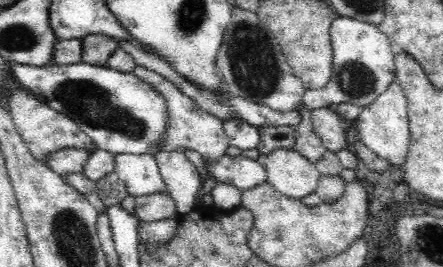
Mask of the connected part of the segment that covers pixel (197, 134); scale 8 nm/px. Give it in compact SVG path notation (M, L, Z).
M135 64L130 73L136 75L138 80L150 85L166 101L166 104L164 104L166 105L164 109L168 113L168 124L164 124L166 126L166 135L163 135L152 148L148 148L146 153L155 156L156 153L190 149L200 153L205 162L216 162L222 154L226 154L229 142L222 128L222 121L219 118L204 112L192 98L186 96L172 81L166 80L156 72Z

